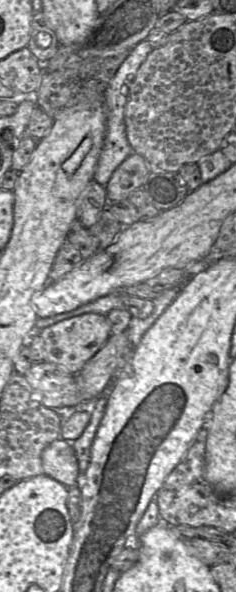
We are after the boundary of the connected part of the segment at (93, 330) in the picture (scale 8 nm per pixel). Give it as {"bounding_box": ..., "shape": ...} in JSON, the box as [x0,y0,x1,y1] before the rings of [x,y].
{"bounding_box":[39,313,111,374],"shape":[[[88,313],[46,327],[39,335],[43,341],[44,362],[77,374],[107,342],[111,336],[111,326],[106,315]]]}

